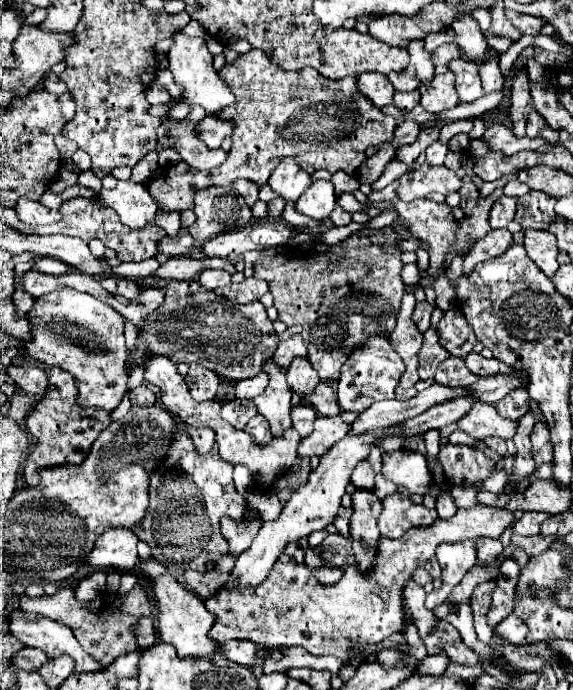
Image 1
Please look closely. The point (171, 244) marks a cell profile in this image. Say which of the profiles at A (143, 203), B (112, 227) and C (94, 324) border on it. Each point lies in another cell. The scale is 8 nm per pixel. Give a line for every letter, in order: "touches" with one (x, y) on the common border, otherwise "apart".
A: apart
B: touches (159, 243)
C: apart

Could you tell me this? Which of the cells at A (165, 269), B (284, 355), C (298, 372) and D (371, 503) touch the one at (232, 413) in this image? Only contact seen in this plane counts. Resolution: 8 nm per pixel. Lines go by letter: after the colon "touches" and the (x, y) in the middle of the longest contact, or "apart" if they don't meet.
A: apart
B: apart
C: apart
D: apart

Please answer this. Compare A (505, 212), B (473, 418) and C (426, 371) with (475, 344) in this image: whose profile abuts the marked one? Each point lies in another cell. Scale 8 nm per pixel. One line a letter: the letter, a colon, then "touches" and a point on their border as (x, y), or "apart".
A: apart
B: apart
C: touches (440, 342)

